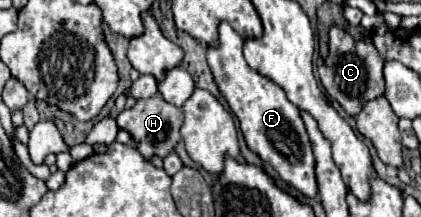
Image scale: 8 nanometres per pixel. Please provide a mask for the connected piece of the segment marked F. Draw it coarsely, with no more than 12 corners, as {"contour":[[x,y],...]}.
{"contour":[[220,22],[206,48],[248,148],[304,196],[318,194],[300,110],[246,64]]}

